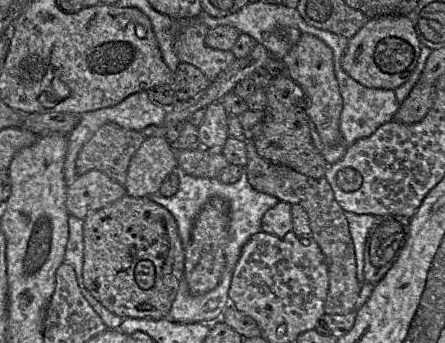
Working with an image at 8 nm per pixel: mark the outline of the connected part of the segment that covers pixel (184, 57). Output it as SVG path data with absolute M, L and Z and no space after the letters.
M198 16L176 19L180 30L174 38L173 50L180 63L188 63L198 68L211 81L224 71L236 57L231 51L208 47L205 37L210 28Z

